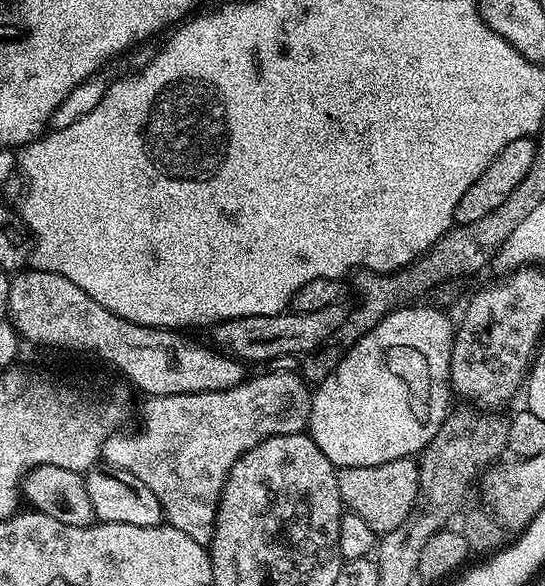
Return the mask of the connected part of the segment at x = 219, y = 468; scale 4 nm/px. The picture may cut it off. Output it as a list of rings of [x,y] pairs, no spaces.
[[[275,370],[272,374],[248,377],[228,390],[148,397],[143,406],[143,427],[132,434],[112,434],[103,445],[102,461],[116,471],[137,476],[137,480],[141,480],[141,484],[145,484],[145,488],[157,496],[166,525],[185,532],[185,536],[193,540],[210,543],[215,525],[215,509],[219,506],[227,473],[236,469],[235,461],[246,450],[253,449],[262,438],[271,438],[274,434],[299,434],[308,429],[313,390],[298,373],[295,374],[287,370]]]

